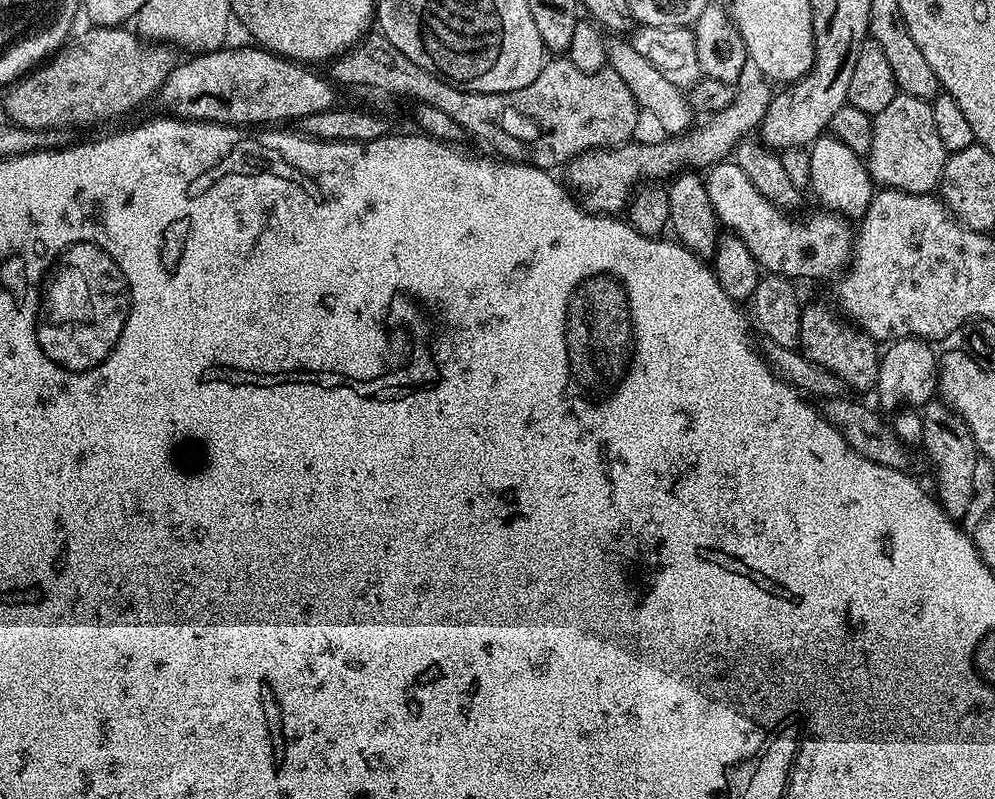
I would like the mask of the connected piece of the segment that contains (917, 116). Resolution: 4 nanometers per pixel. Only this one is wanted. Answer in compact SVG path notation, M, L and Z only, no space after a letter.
M898 94L894 102L890 102L890 106L873 119L872 141L866 163L868 173L877 185L910 194L935 193L949 155L942 146L942 138L938 138L934 110L927 100Z

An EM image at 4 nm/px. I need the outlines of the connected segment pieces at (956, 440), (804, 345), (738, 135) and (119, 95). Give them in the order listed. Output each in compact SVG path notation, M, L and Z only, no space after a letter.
M929 402L924 405L922 409L922 415L924 417L924 439L922 441L922 448L923 451L926 453L928 451L928 456L930 459L936 463L936 492L934 491L935 499L939 500L941 508L944 509L944 513L947 516L953 518L961 518L960 516L964 516L967 514L968 511L972 508L972 495L976 492L976 460L978 461L978 453L976 450L976 443L974 442L974 438L970 434L970 430L966 426L966 422L962 422L962 418L960 415L953 410L948 404L943 402Z
M812 304L804 308L799 351L803 352L810 362L834 373L844 384L845 389L853 388L856 392L871 393L878 382L881 349L871 336L845 322L831 307L829 308L824 304Z
M756 78L753 84L748 84L737 91L736 97L721 112L715 113L705 124L697 123L680 136L668 136L660 138L657 144L617 144L615 148L595 148L592 152L584 152L576 156L566 165L568 180L566 184L578 197L579 203L589 212L597 214L620 214L625 211L626 205L634 191L641 182L660 182L665 178L671 178L681 170L707 170L714 164L727 161L733 155L734 149L740 141L749 135L751 130L759 129L760 123L764 121L766 110L770 106L774 88L771 83Z
M99 26L89 27L89 32L84 32L76 41L73 39L71 42L65 43L64 47L59 52L55 53L43 66L37 67L35 70L28 73L27 76L15 81L7 89L8 92L4 96L4 112L9 121L15 124L18 128L25 128L26 130L38 130L45 132L51 128L57 130L73 130L79 124L100 124L103 120L116 120L119 116L124 116L127 112L135 110L139 104L144 104L148 99L155 97L160 91L160 87L166 82L166 78L172 71L176 69L178 63L177 49L171 44L163 42L149 42L141 38L135 31L129 30L127 27L121 26L118 28L102 28Z

